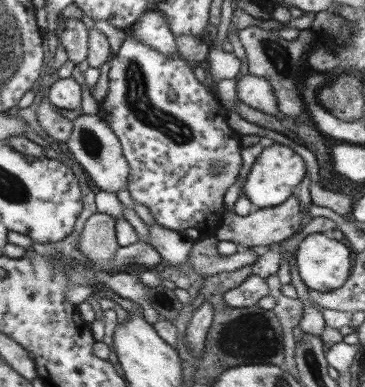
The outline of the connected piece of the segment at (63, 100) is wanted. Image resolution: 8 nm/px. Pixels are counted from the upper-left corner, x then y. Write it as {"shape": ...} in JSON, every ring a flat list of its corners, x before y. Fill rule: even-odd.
{"shape":[[72,77,55,78,46,81,42,87,49,101,57,108,80,110,82,104,82,88]]}

